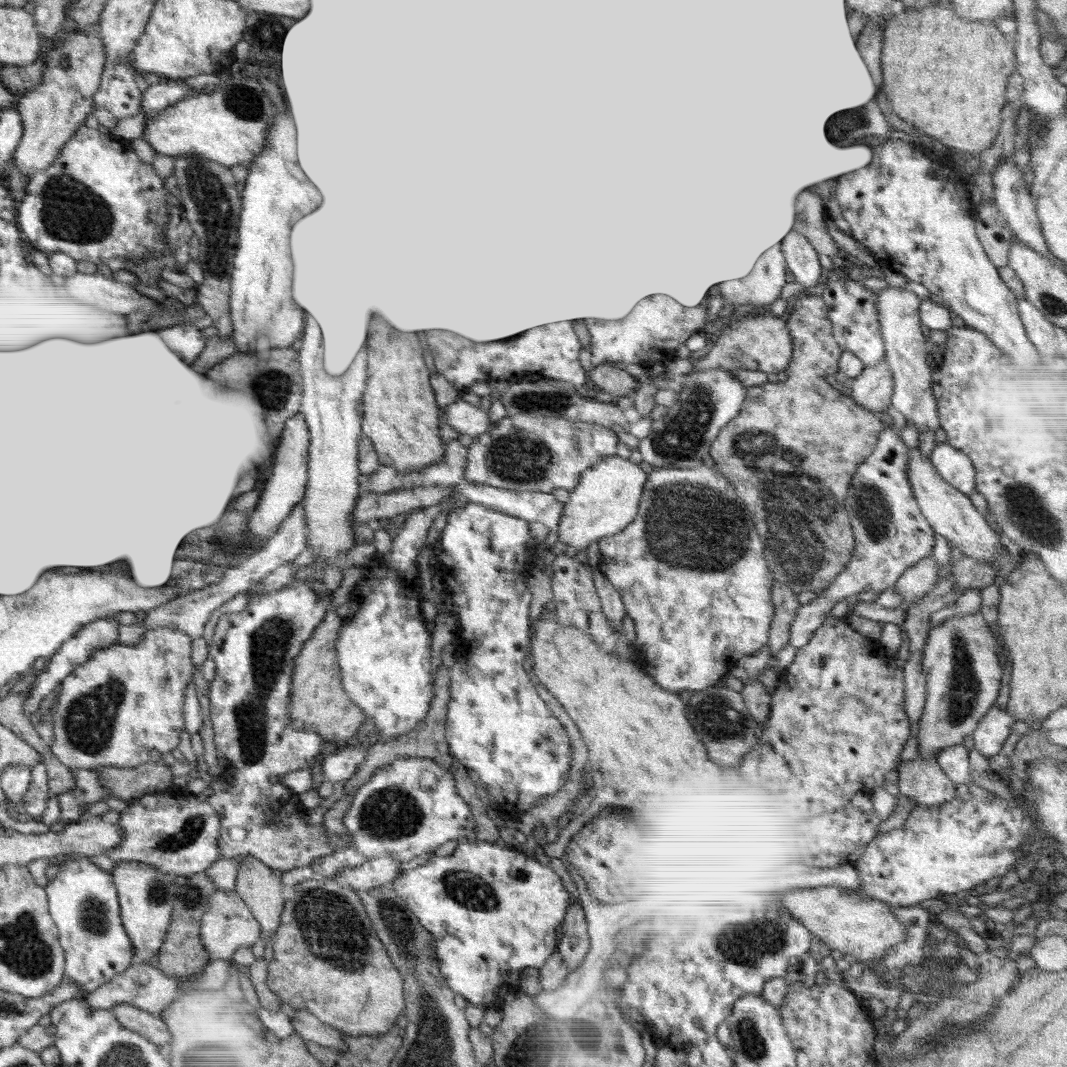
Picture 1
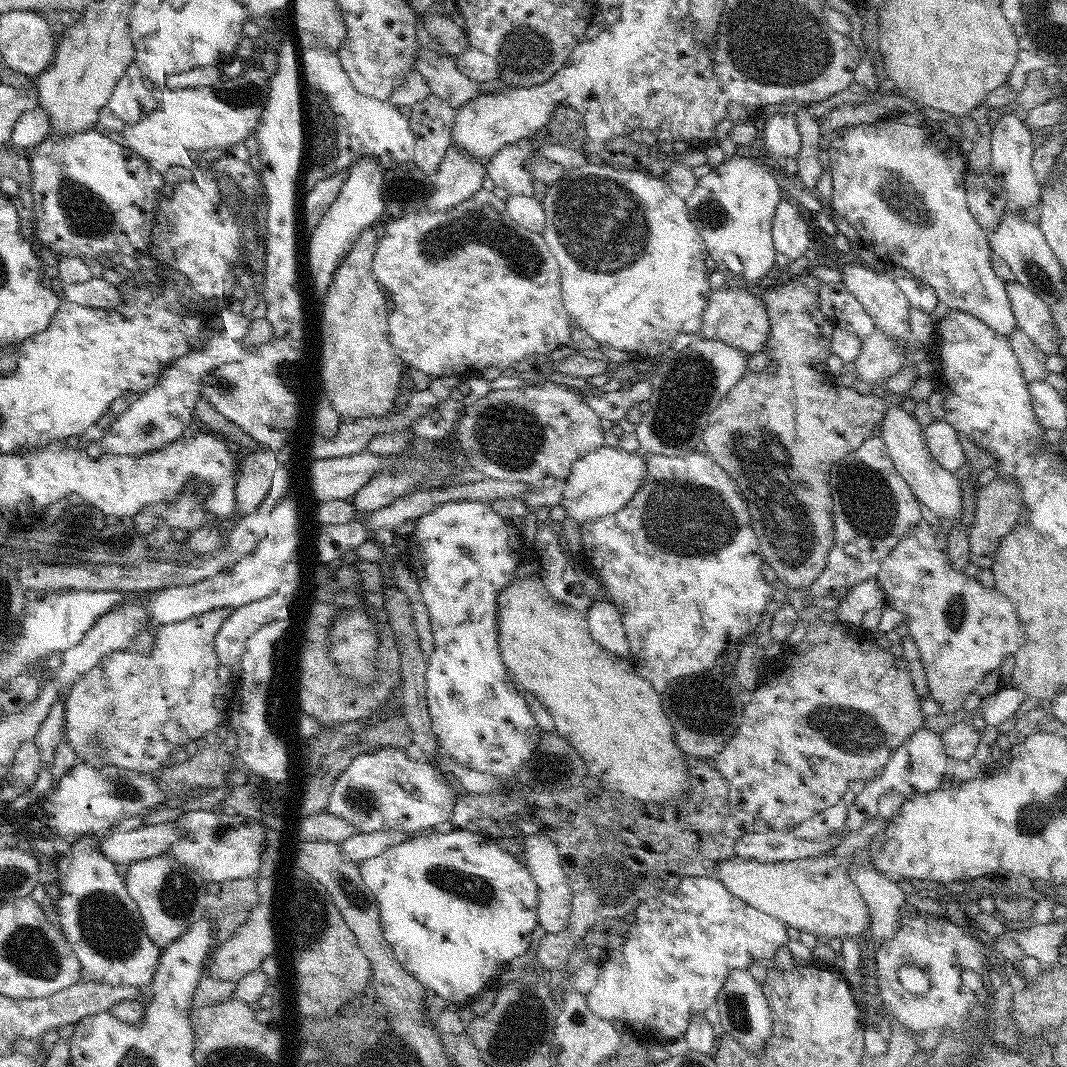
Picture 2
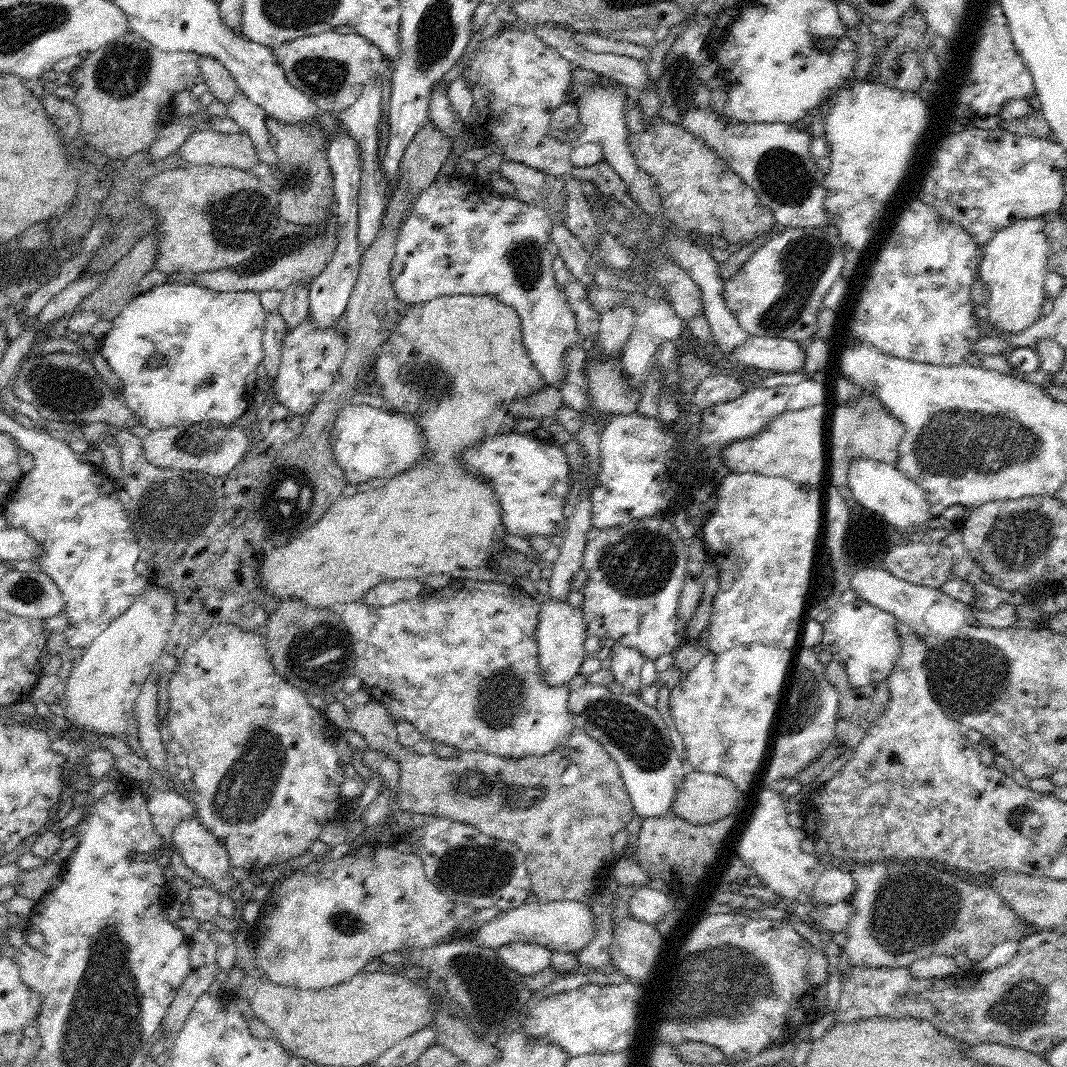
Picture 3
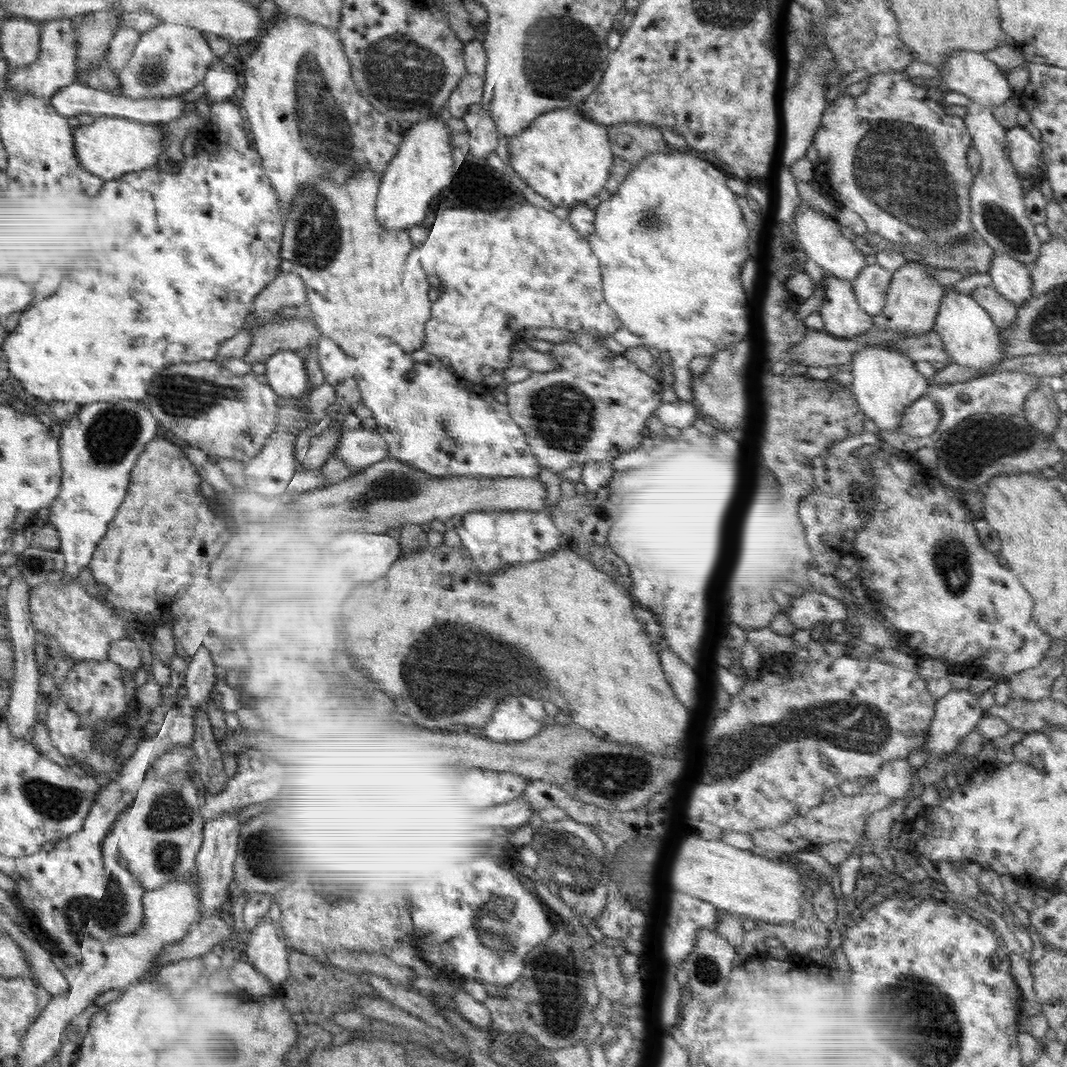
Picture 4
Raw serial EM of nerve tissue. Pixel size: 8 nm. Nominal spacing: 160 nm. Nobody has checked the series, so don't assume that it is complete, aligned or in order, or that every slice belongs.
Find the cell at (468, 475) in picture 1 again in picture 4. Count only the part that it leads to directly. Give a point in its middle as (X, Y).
(590, 411)

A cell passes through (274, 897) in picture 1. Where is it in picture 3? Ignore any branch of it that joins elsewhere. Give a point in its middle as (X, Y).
(207, 148)

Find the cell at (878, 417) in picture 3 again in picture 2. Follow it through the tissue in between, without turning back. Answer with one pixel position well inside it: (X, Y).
(363, 372)

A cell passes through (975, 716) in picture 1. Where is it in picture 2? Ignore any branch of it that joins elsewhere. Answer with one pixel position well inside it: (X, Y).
(963, 632)

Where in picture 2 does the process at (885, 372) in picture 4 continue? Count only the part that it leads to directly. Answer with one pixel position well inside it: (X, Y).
(937, 488)

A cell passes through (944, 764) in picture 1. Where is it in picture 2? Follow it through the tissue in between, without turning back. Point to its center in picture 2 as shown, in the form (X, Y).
(961, 742)

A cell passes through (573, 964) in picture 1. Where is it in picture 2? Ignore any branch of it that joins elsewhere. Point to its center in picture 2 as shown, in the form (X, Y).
(555, 895)

